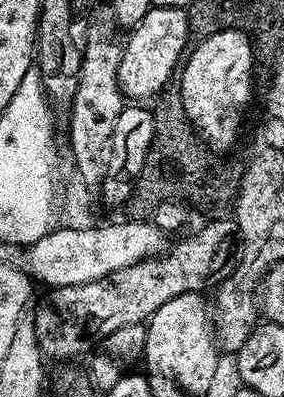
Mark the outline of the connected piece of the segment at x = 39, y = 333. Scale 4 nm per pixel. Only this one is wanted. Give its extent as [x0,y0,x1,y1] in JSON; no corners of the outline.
[35,220,235,359]

